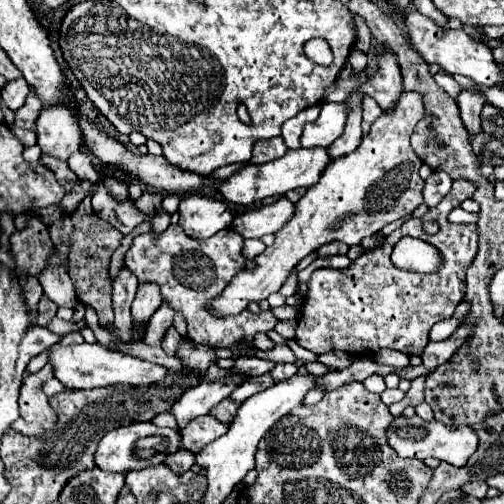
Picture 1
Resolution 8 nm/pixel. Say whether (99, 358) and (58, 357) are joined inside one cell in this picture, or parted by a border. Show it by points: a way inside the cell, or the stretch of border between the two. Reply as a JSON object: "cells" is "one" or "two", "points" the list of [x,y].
{"cells":"one","points":[[78,361]]}

